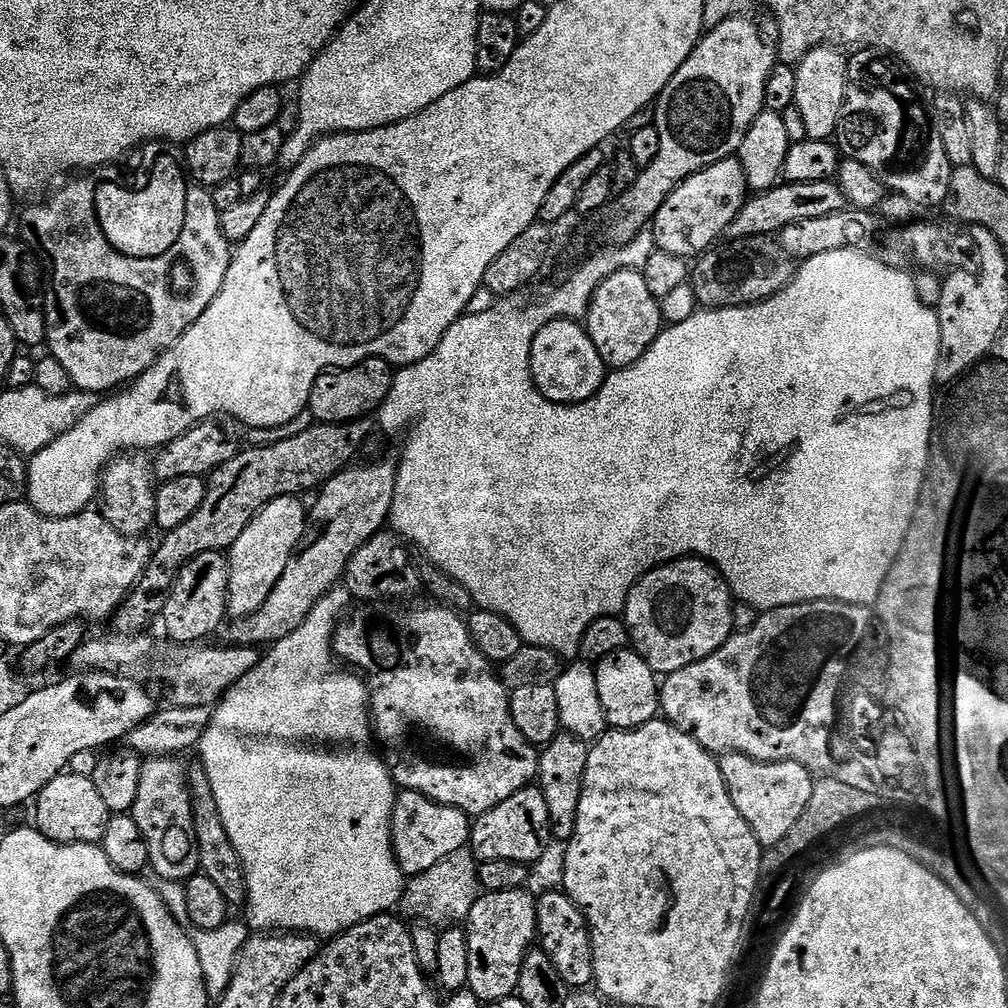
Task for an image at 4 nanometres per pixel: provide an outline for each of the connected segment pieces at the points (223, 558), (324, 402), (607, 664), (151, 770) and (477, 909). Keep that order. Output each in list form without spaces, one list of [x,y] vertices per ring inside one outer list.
[[[223,551],[219,552],[199,552],[181,566],[180,572],[176,575],[176,581],[172,584],[172,589],[164,598],[164,611],[162,621],[164,628],[168,631],[168,636],[172,640],[177,640],[183,646],[192,646],[197,642],[204,642],[209,639],[212,631],[219,629],[225,623],[228,610],[228,557]]]
[[[370,356],[351,368],[321,372],[310,390],[307,411],[316,415],[317,421],[325,424],[339,424],[357,418],[367,417],[367,412],[375,413],[383,404],[392,385],[393,365],[380,356]]]
[[[626,646],[609,649],[597,659],[594,667],[598,698],[609,725],[618,730],[636,728],[647,724],[659,713],[657,675],[635,649]]]
[[[175,755],[169,756],[150,756],[147,757],[141,763],[140,766],[140,777],[138,778],[138,798],[134,798],[134,806],[130,809],[130,814],[136,822],[138,822],[138,828],[142,830],[142,836],[146,838],[146,850],[148,851],[148,863],[151,871],[156,871],[158,875],[164,880],[180,880],[179,882],[187,881],[189,876],[197,875],[201,871],[199,864],[199,846],[198,838],[195,834],[195,820],[194,814],[192,813],[192,796],[191,790],[188,786],[188,773],[189,765],[180,761],[183,759],[177,758]]]
[[[524,888],[484,892],[474,902],[466,921],[470,970],[467,987],[479,1000],[504,1000],[520,986],[520,971],[526,954],[537,939],[536,901]]]

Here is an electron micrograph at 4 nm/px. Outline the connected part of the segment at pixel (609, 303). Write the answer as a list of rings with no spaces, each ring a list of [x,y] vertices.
[[[617,267],[616,271],[607,273],[600,283],[591,289],[587,301],[588,336],[598,346],[605,365],[609,369],[619,370],[635,365],[644,359],[652,343],[658,339],[666,324],[666,317],[661,312],[660,301],[646,286],[643,271],[632,268]]]

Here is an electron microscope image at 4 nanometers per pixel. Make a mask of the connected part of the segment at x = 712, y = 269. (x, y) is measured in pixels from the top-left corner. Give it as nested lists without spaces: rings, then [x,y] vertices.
[[[743,236],[737,240],[717,243],[695,257],[690,268],[690,283],[696,295],[697,305],[705,309],[740,308],[743,304],[757,304],[760,300],[768,300],[774,294],[781,292],[787,284],[791,284],[797,267],[797,261],[789,256],[779,239],[772,236]]]

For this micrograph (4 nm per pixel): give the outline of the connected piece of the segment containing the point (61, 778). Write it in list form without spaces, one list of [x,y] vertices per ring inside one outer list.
[[[65,770],[57,774],[46,787],[35,797],[36,820],[35,827],[40,829],[44,836],[52,840],[59,840],[64,844],[95,843],[103,841],[104,831],[108,825],[110,810],[102,794],[98,794],[98,786],[94,786],[91,775],[81,774],[75,770]]]

